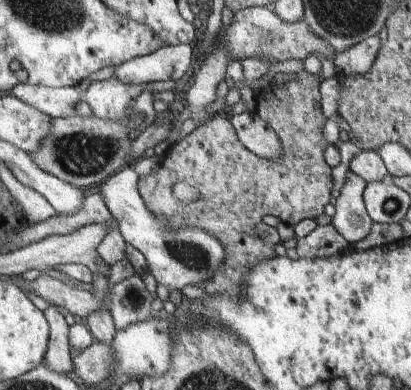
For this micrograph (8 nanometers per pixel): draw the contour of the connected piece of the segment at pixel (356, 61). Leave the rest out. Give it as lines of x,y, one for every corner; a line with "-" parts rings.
372,35
345,51
334,54
332,59
336,73
339,76
346,76
368,72
373,64
376,50
378,50
378,38

